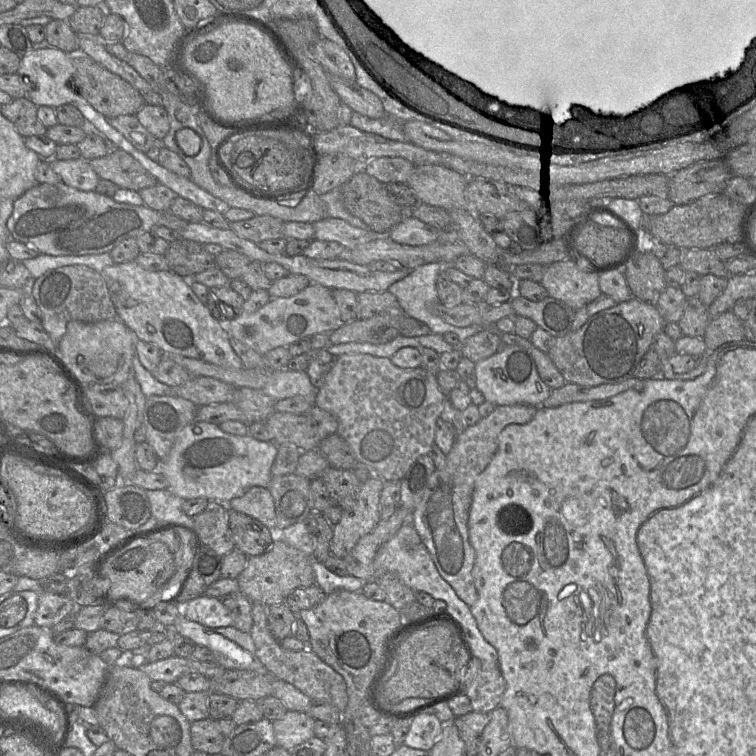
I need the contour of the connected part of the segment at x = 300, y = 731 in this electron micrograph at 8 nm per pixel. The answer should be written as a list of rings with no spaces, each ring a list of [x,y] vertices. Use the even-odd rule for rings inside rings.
[[[287,711],[278,720],[272,722],[276,745],[286,750],[315,737],[315,720],[306,712]]]

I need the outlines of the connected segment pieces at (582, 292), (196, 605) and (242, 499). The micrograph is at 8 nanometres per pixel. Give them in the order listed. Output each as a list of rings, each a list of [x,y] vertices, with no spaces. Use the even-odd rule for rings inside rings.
[[[567,258],[546,266],[540,283],[548,296],[578,310],[602,295],[599,275],[582,270]]]
[[[200,595],[182,606],[183,615],[201,625],[209,628],[232,626],[231,610],[225,607],[219,598],[208,595]]]
[[[253,486],[242,496],[231,499],[226,506],[257,519],[274,531],[276,529],[275,505],[268,487]]]

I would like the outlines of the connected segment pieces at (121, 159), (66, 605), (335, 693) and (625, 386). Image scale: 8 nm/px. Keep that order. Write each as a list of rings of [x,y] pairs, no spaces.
[[[122,149],[88,162],[100,179],[109,180],[119,188],[140,191],[158,183],[147,169]]]
[[[49,591],[39,592],[34,624],[51,629],[68,615],[75,615],[77,605],[67,596]]]
[[[252,602],[253,625],[250,636],[255,645],[256,655],[268,674],[275,679],[291,684],[311,701],[326,702],[343,712],[348,702],[343,677],[307,647],[299,651],[283,648],[268,628],[267,607],[261,603]]]
[[[630,378],[619,383],[599,386],[580,386],[578,384],[566,383],[561,388],[553,389],[550,396],[543,401],[541,406],[554,408],[573,402],[607,399],[633,388],[641,380]]]

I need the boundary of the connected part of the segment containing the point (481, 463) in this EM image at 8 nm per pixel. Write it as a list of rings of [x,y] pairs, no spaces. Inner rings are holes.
[[[528,404],[497,406],[488,416],[459,433],[446,455],[445,466],[435,469],[429,477],[427,489],[411,513],[410,523],[418,532],[437,571],[470,607],[477,601],[477,590],[472,576],[475,550],[469,541],[468,531],[475,480],[495,454],[500,432],[510,424],[528,423],[537,410],[537,406]]]

